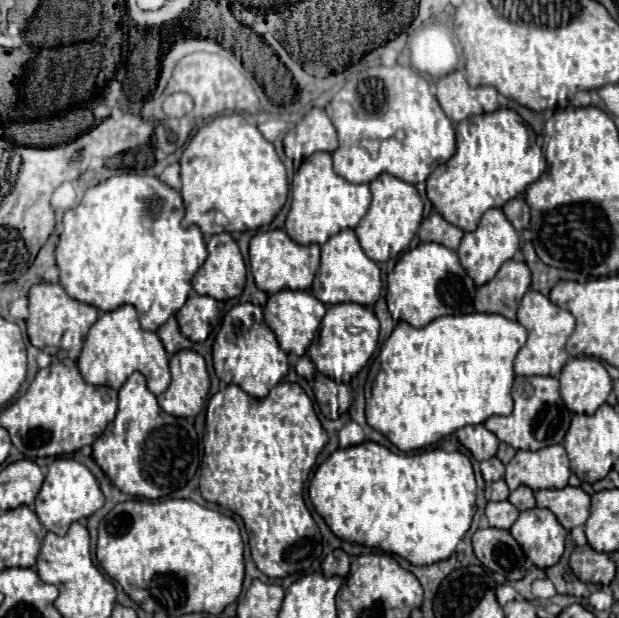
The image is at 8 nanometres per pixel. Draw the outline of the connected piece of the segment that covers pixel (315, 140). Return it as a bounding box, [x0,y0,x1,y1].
[283,108,337,164]

